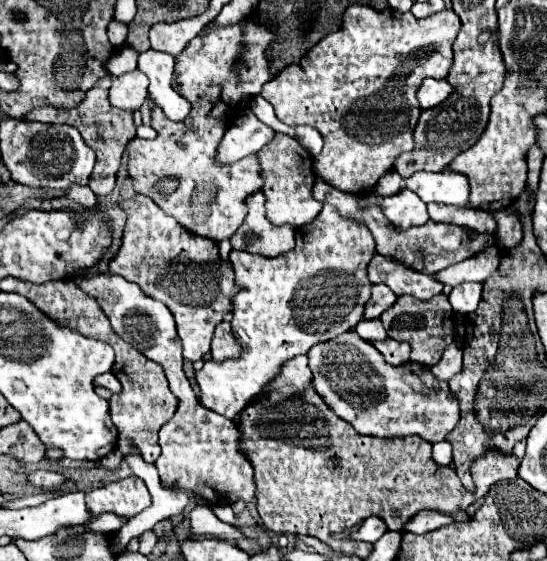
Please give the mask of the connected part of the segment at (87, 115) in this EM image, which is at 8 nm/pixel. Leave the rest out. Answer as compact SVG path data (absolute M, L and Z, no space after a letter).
M110 76L100 80L100 84L96 84L94 88L90 88L88 96L80 104L80 108L74 108L72 112L56 112L54 108L38 108L36 112L26 116L28 120L40 120L40 122L48 120L52 124L54 124L54 120L62 120L62 124L70 124L82 134L84 142L96 152L96 166L90 174L88 186L98 196L112 194L114 184L116 184L116 172L122 164L122 154L126 150L126 144L136 136L136 126L132 122L132 112L120 112L118 108L112 108L108 104L108 88L110 88Z

